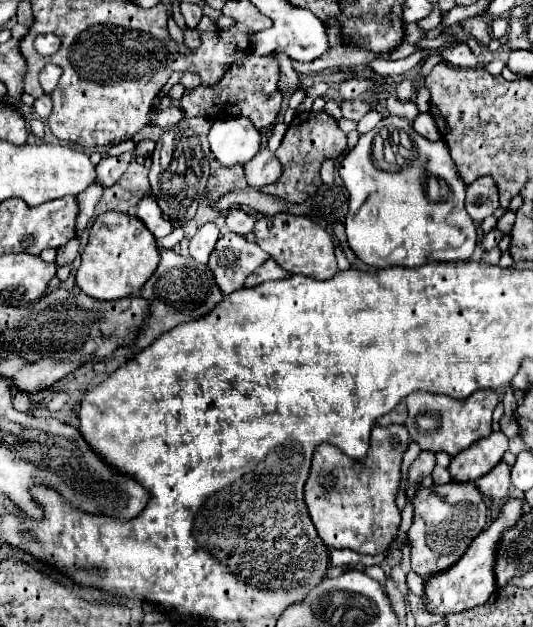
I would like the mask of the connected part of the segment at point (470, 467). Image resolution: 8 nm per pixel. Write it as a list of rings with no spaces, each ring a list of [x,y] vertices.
[[[493,432],[491,436],[475,442],[467,450],[461,450],[451,458],[449,474],[455,482],[473,482],[487,472],[503,458],[507,452],[507,436],[503,432]]]

